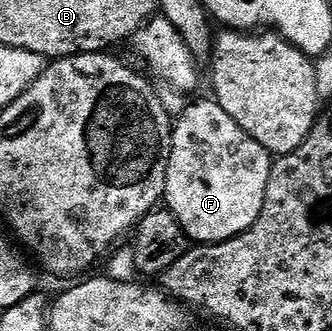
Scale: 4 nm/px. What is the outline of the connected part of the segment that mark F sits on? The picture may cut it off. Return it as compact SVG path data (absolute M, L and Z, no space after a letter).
M207 99L186 105L184 113L175 117L163 198L168 211L178 218L189 241L196 246L221 244L252 229L254 222L258 222L258 214L262 214L262 202L266 202L266 186L274 163L271 152L254 142L215 99Z

